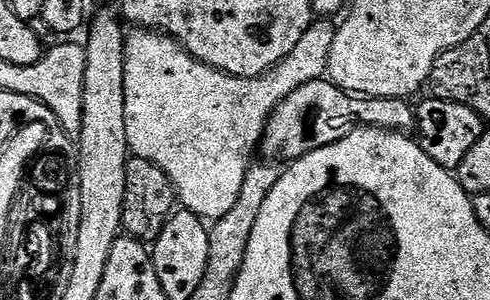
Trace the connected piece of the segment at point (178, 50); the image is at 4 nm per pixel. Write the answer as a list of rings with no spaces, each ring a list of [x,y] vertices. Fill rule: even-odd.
[[[317,19],[313,24],[305,30],[303,37],[299,39],[297,45],[291,54],[283,61],[277,63],[271,68],[257,76],[255,79],[244,79],[243,77],[235,77],[227,74],[226,71],[217,71],[213,67],[208,67],[206,63],[200,63],[194,59],[190,51],[186,51],[180,43],[171,35],[166,35],[157,29],[133,29],[125,36],[125,68],[123,69],[123,97],[125,98],[125,116],[127,117],[127,145],[130,152],[136,158],[146,159],[155,165],[159,165],[159,169],[163,169],[163,173],[167,173],[167,177],[171,181],[180,206],[186,211],[190,211],[193,215],[199,215],[206,221],[216,221],[222,219],[228,211],[235,206],[235,201],[239,201],[239,189],[243,189],[243,177],[251,166],[251,160],[254,158],[254,151],[261,142],[261,136],[265,133],[265,127],[269,123],[271,113],[276,107],[286,99],[295,89],[299,89],[303,85],[307,85],[311,81],[322,79],[326,76],[329,67],[329,59],[331,47],[334,45],[335,33],[337,32],[336,24],[329,19]]]

